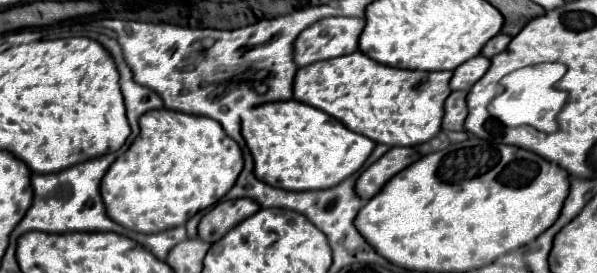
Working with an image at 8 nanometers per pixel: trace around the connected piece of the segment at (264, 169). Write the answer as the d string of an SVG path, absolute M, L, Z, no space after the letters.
M298 100L270 102L242 114L242 136L254 156L258 180L294 192L328 190L362 168L374 150L374 142L348 130L336 118Z

